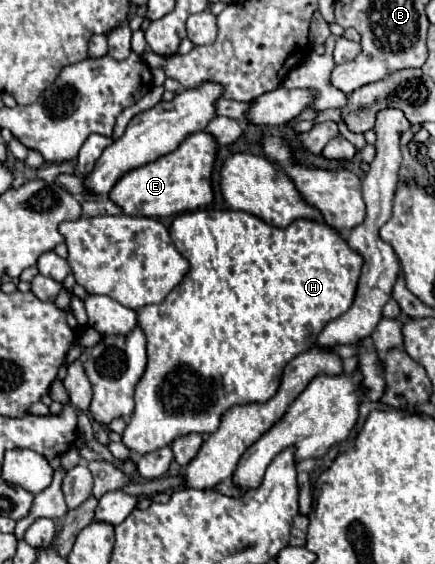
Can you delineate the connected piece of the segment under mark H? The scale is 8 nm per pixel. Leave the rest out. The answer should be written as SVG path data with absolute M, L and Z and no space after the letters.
M195 210L195 212L185 212L179 214L173 224L171 224L171 240L175 242L177 250L189 260L189 272L181 280L177 288L169 292L169 296L161 304L149 304L143 306L139 312L139 326L145 332L147 338L147 370L145 376L141 376L137 388L135 388L135 410L131 416L131 422L125 426L121 434L121 442L135 454L149 454L153 450L159 450L163 446L169 446L175 438L187 436L191 432L215 432L219 428L219 418L237 404L251 404L251 402L267 402L275 390L279 388L283 368L287 362L291 362L297 354L307 352L313 348L319 332L325 328L327 322L339 318L345 314L355 298L357 290L357 280L363 268L363 258L359 252L355 252L347 240L341 236L341 232L329 224L315 222L315 220L305 220L299 218L287 228L275 228L265 224L261 218L249 214L249 212L239 212L239 210Z

